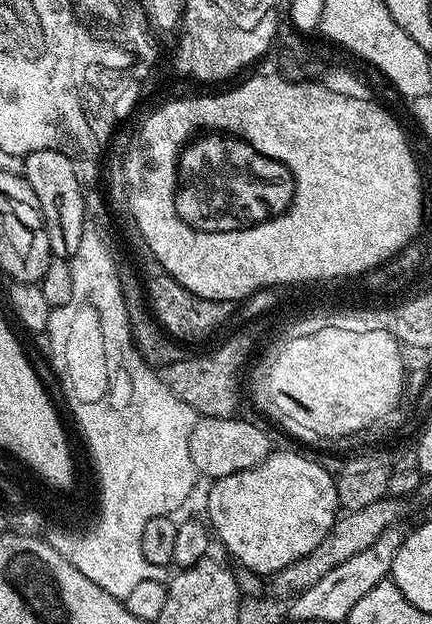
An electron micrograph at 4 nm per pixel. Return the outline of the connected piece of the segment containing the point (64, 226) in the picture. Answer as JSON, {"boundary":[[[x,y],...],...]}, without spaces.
{"boundary":[[[42,150],[31,152],[25,157],[24,179],[30,187],[33,203],[42,212],[51,253],[58,258],[69,258],[80,250],[80,238],[88,227],[82,197],[83,181],[78,181],[75,161],[60,151]]]}

